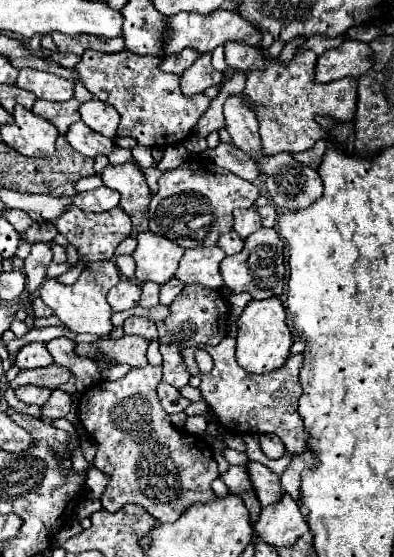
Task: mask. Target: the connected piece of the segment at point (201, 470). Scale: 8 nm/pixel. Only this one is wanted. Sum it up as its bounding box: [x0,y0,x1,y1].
[79,366,220,524]

